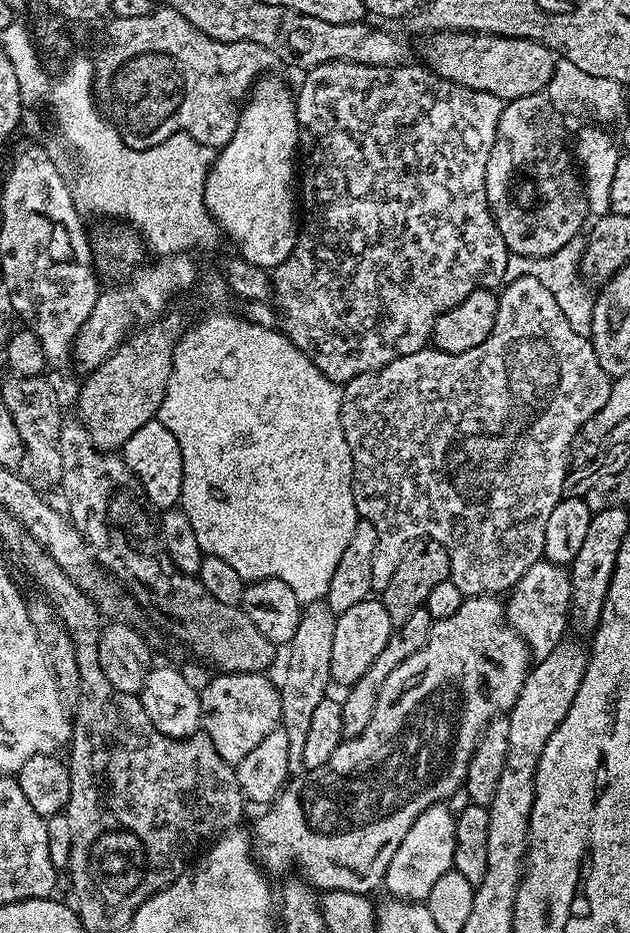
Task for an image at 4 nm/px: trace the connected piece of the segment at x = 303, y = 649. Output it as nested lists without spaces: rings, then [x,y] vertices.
[[[327,603],[303,605],[298,622],[298,630],[294,630],[294,638],[286,645],[288,661],[284,664],[284,677],[278,680],[282,714],[280,727],[286,730],[289,744],[289,773],[298,774],[303,771],[302,750],[306,746],[306,737],[310,731],[310,721],[318,702],[329,695],[328,688],[332,684],[330,674],[330,653],[334,646],[334,626],[337,613],[328,608]]]

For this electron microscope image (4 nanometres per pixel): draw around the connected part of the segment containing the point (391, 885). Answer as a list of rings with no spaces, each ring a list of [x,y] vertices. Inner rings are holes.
[[[445,803],[432,804],[415,819],[414,825],[394,852],[384,876],[385,889],[395,899],[422,902],[442,874],[453,869],[455,813]]]

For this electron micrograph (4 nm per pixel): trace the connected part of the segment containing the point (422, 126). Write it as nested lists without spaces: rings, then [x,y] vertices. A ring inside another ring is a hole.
[[[335,60],[334,62],[326,62],[322,66],[314,66],[307,69],[303,73],[304,81],[300,84],[300,92],[295,93],[296,98],[296,117],[298,118],[298,126],[300,127],[300,147],[299,155],[302,157],[302,184],[304,180],[304,192],[302,188],[302,223],[299,225],[296,234],[296,245],[290,254],[290,258],[286,258],[284,264],[280,264],[277,268],[271,269],[272,278],[272,295],[276,309],[276,319],[278,321],[279,331],[287,336],[290,342],[294,342],[294,346],[298,346],[298,350],[302,350],[302,354],[306,354],[306,358],[310,358],[310,362],[314,362],[314,366],[318,366],[318,370],[322,370],[322,374],[326,374],[326,378],[330,378],[334,383],[341,386],[348,381],[358,378],[367,372],[378,372],[390,362],[394,362],[403,356],[414,354],[418,350],[422,350],[432,339],[432,331],[434,330],[434,322],[442,314],[446,314],[446,310],[450,310],[454,306],[458,306],[458,302],[465,300],[471,292],[475,292],[477,288],[495,289],[507,277],[508,274],[508,257],[510,255],[506,242],[502,238],[502,234],[498,230],[498,226],[492,217],[492,211],[488,209],[488,199],[486,198],[486,162],[490,162],[490,150],[494,146],[494,138],[498,130],[498,122],[500,115],[504,113],[505,101],[499,100],[494,94],[486,94],[482,90],[474,90],[467,88],[461,84],[455,84],[449,80],[443,80],[441,76],[429,70],[427,67],[419,66],[415,68],[412,62],[405,62],[399,66],[387,68],[386,66],[370,66],[369,64],[359,64],[358,62],[346,62],[345,60]]]

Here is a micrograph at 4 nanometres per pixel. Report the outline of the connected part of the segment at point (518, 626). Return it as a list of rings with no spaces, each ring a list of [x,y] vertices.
[[[541,558],[518,578],[518,582],[507,593],[504,604],[504,616],[508,625],[528,643],[528,650],[533,661],[554,654],[554,650],[566,638],[564,631],[569,631],[570,621],[570,578],[568,568]]]

